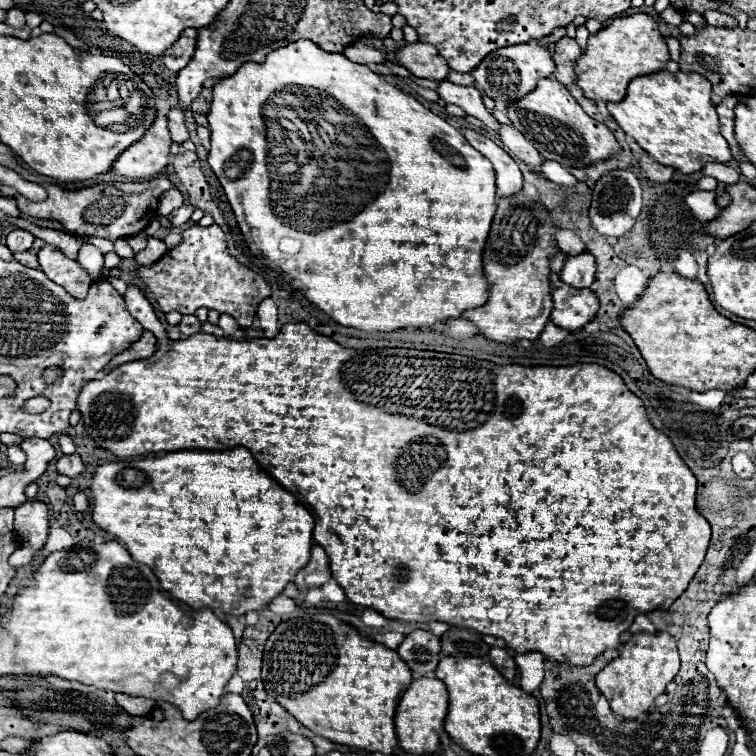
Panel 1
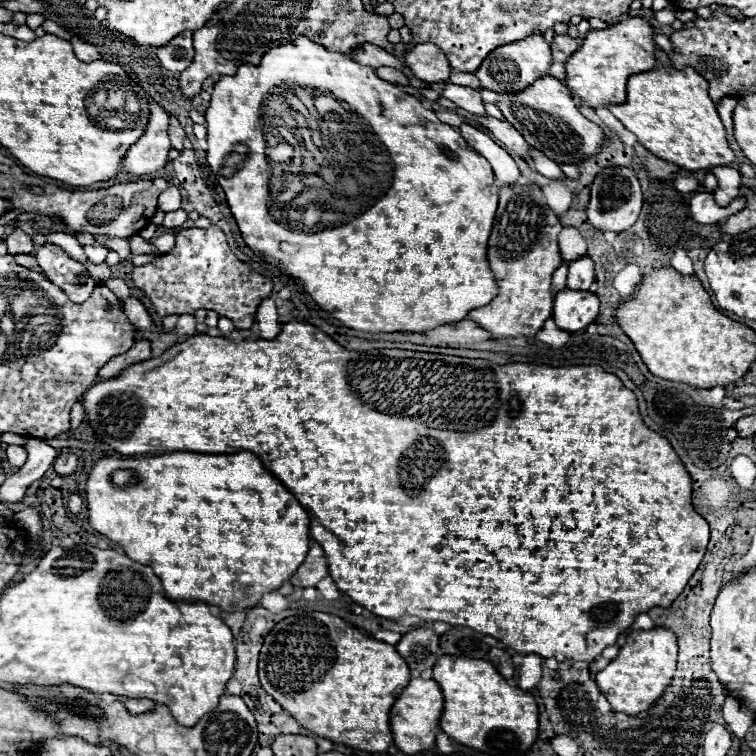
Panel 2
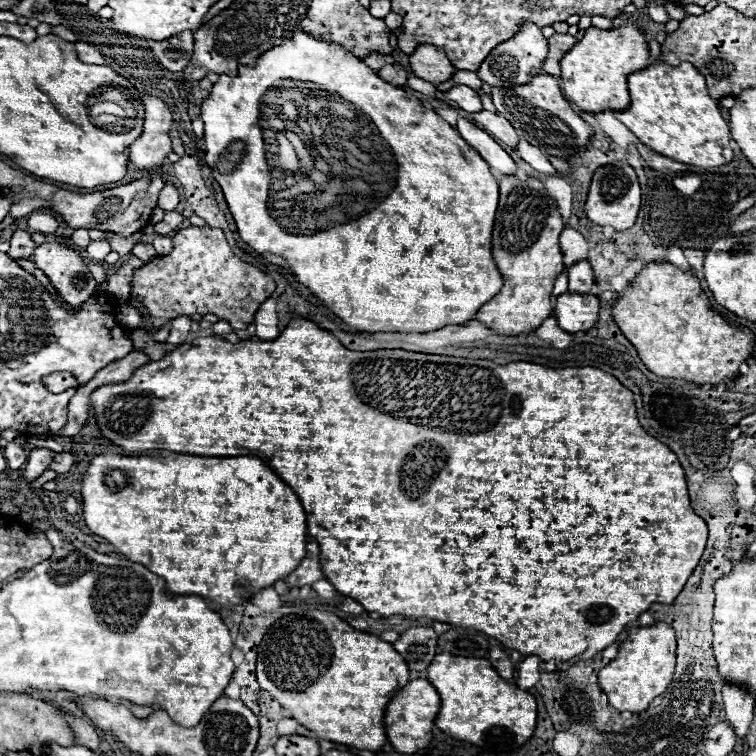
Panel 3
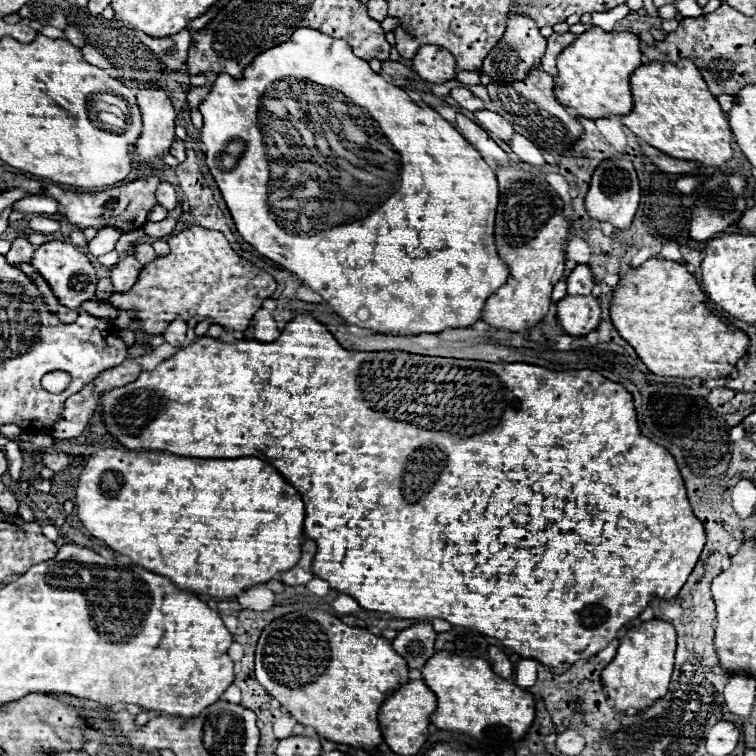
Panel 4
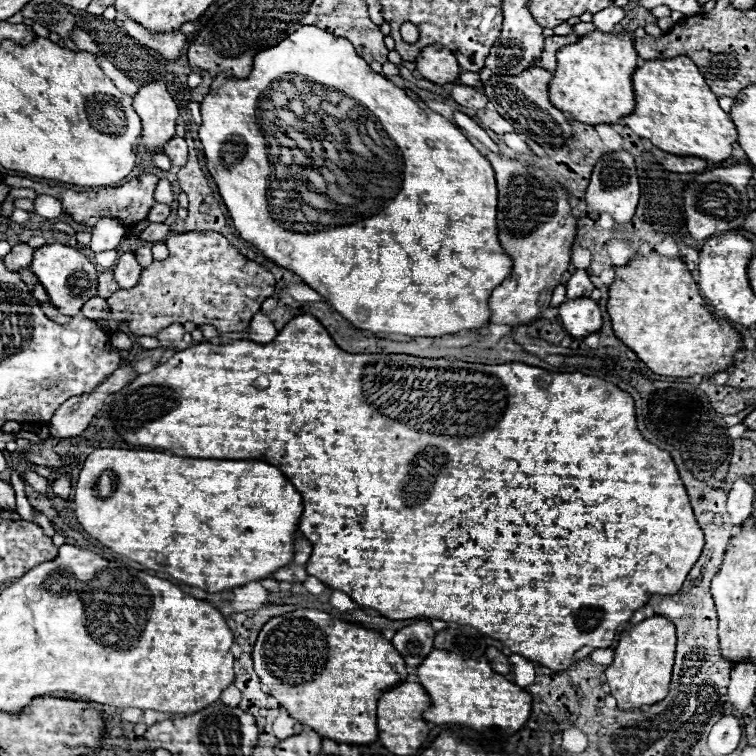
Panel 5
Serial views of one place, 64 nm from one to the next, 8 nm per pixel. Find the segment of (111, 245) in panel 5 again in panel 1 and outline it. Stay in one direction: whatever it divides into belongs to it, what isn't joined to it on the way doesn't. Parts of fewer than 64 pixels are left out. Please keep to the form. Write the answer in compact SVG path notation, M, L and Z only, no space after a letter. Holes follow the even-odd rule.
M82 244L80 252L78 252L78 264L92 276L92 278L98 278L98 272L100 268L104 266L104 254L92 246L92 244Z

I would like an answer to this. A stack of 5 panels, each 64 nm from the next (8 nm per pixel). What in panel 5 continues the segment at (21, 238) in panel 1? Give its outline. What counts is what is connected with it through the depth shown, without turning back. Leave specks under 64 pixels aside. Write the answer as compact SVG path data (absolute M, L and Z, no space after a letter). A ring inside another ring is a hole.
M22 242L12 246L12 250L4 256L6 268L10 268L10 272L20 272L20 270L28 268L30 262L32 262L32 252L34 250L28 244L22 244Z

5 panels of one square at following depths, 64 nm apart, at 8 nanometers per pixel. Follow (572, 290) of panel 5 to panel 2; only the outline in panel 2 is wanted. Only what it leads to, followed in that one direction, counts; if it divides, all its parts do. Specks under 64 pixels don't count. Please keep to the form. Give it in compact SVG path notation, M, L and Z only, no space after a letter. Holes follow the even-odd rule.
M584 256L568 262L568 288L570 290L590 290L594 282L594 262Z

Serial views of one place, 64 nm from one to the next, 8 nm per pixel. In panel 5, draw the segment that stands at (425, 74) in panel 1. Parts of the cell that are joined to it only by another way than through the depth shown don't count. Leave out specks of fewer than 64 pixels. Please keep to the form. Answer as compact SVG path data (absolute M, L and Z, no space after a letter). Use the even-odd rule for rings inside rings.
M426 46L416 60L416 68L434 84L456 82L460 76L460 66L454 54L444 46Z

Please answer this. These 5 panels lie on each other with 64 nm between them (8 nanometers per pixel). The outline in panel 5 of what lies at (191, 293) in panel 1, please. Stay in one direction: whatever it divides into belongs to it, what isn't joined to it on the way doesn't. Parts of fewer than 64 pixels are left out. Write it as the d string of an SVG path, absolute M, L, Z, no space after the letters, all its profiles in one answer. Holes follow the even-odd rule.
M196 230L186 234L170 234L164 242L170 256L162 262L152 262L142 270L140 282L130 290L118 290L110 296L108 318L94 320L108 336L118 330L120 322L128 324L128 330L136 336L156 336L170 324L212 324L218 332L242 332L248 328L254 314L260 312L260 304L274 294L276 280L260 264L242 256L222 234L212 230ZM256 284L260 298L250 300L244 296L246 286Z

